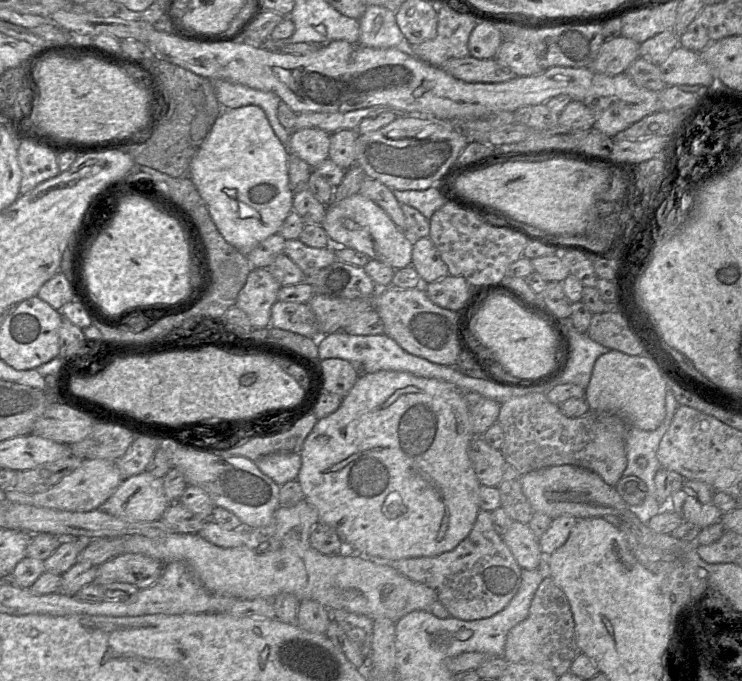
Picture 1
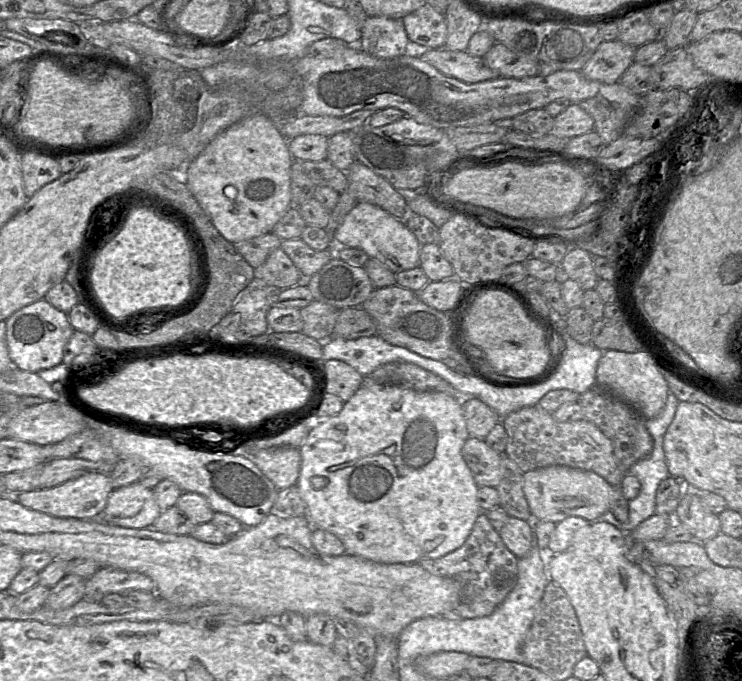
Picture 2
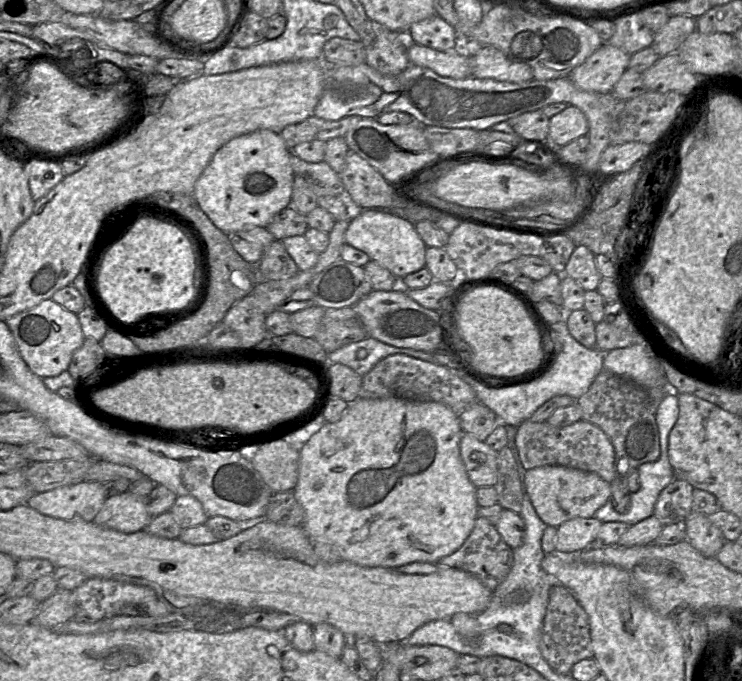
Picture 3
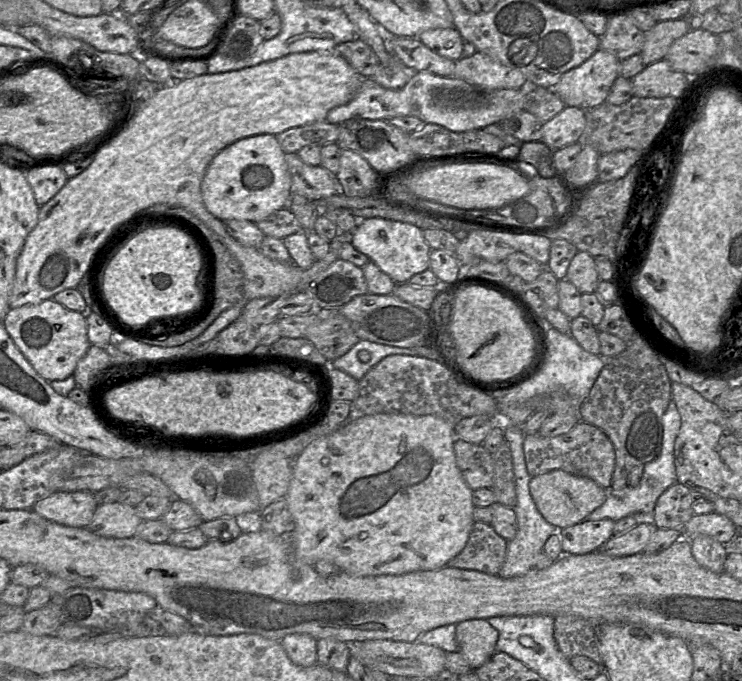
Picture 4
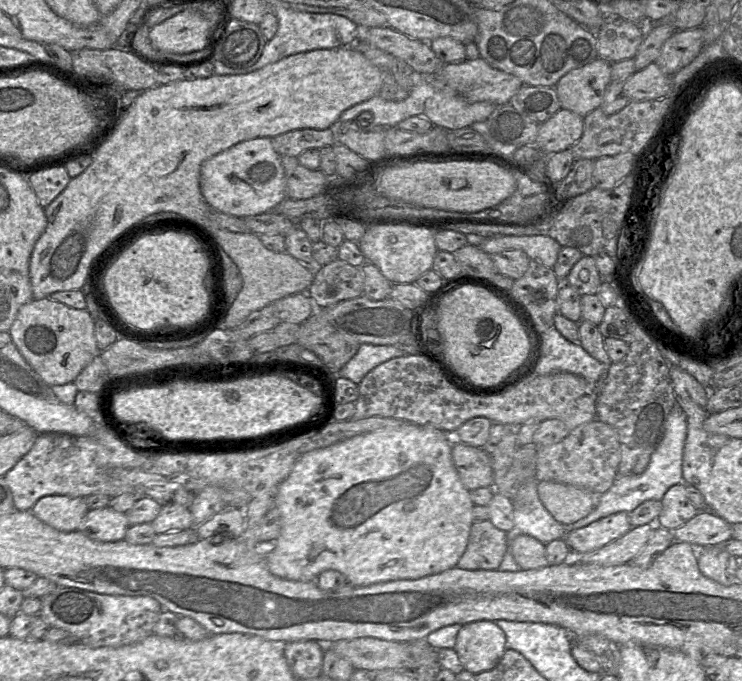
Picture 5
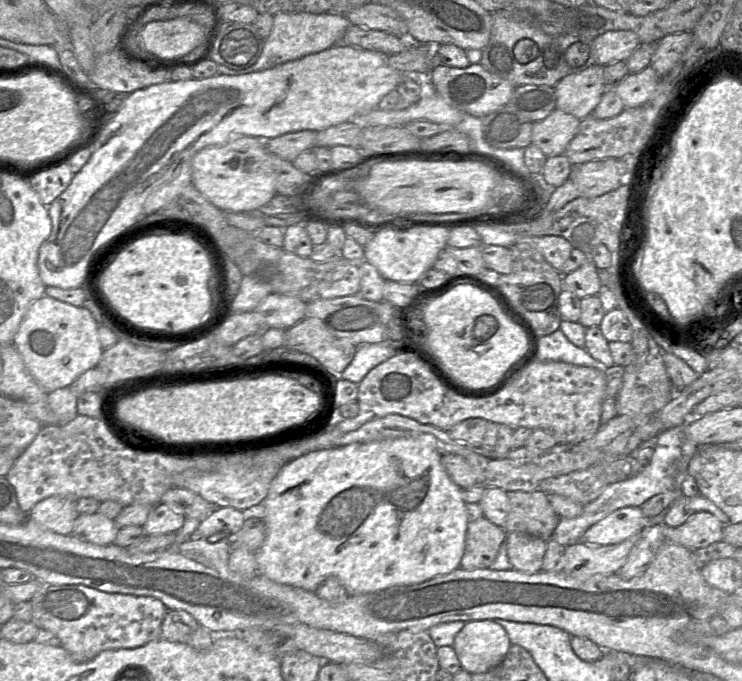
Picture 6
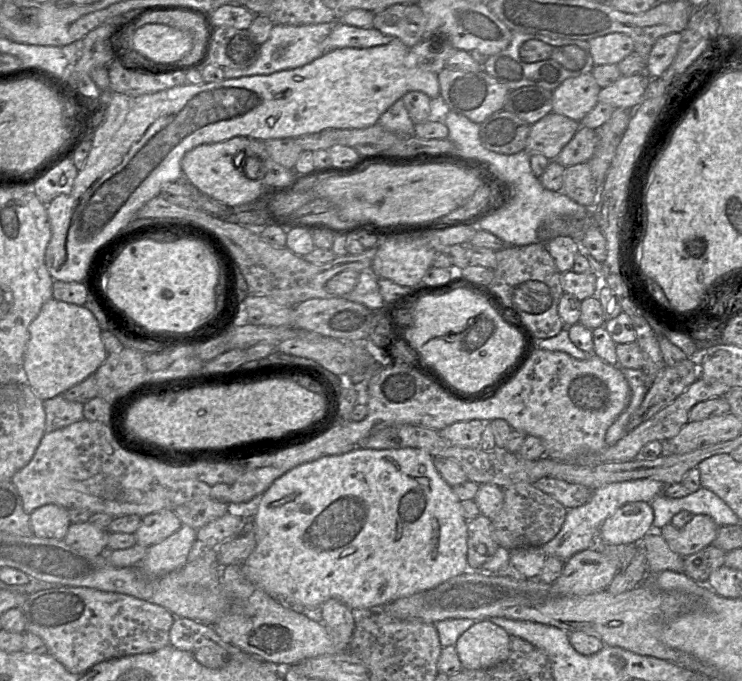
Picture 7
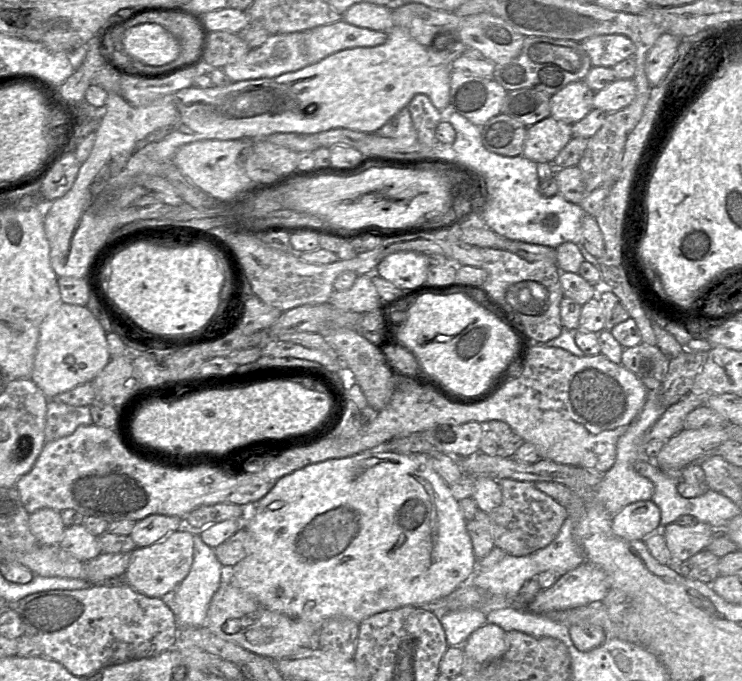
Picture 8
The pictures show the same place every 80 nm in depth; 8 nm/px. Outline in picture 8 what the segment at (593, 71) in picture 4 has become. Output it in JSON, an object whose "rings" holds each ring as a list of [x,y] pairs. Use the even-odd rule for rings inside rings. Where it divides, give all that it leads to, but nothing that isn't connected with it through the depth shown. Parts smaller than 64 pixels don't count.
{"rings":[[[584,80],[571,82],[550,97],[550,115],[574,124],[593,108],[594,94]]]}

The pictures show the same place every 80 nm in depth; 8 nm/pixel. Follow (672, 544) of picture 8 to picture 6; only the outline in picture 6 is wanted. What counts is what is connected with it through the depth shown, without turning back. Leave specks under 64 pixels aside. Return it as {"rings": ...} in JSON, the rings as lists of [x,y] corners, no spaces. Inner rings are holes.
{"rings":[[[700,511],[678,527],[665,526],[666,541],[694,551],[723,539],[724,525],[711,513]]]}

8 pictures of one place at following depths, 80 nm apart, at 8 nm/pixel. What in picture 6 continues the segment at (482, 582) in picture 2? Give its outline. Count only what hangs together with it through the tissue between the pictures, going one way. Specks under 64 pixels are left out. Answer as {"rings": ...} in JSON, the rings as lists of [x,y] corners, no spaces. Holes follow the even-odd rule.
{"rings":[[[485,517],[469,522],[460,567],[465,570],[489,568],[496,559],[501,545],[505,543],[506,536],[503,528]]]}

